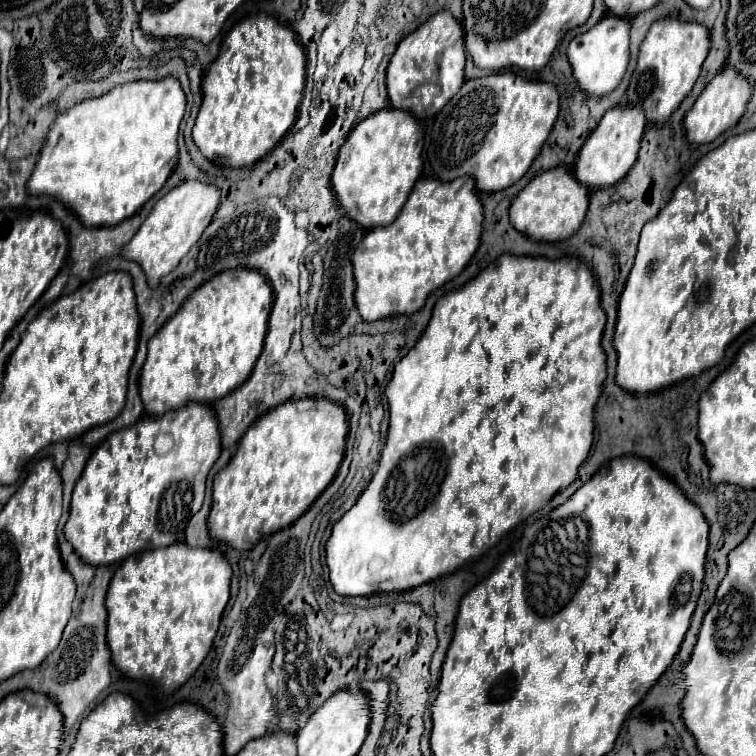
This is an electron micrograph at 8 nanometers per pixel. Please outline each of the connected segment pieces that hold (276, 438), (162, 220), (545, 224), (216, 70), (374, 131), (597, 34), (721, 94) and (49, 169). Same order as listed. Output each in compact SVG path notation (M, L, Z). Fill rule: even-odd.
M288 399L262 415L240 439L236 455L214 477L208 533L234 549L252 549L264 535L294 523L330 485L346 449L348 415L330 399Z
M182 181L170 189L162 199L156 201L152 213L142 223L138 233L122 247L122 257L138 263L146 275L150 287L158 287L160 279L174 271L182 257L188 255L192 245L200 239L204 229L210 225L220 203L220 191L214 185L200 181Z
M564 167L542 173L534 177L512 201L510 205L510 223L522 235L534 241L562 241L572 237L588 211L588 189L582 187Z
M253 15L236 23L202 81L204 99L192 131L200 153L220 167L238 169L272 151L296 121L304 93L304 59L294 31L276 17Z
M382 109L360 121L342 145L332 173L332 189L346 215L366 229L390 225L420 177L422 145L422 127L408 111Z
M608 15L602 21L598 21L590 31L576 35L570 41L566 55L572 65L574 79L578 81L578 87L582 87L582 91L586 91L590 97L604 97L604 95L612 93L618 87L618 83L622 81L626 67L628 67L628 59L630 59L628 31L630 31L628 19Z
M726 67L724 71L720 71L702 91L702 95L696 99L696 103L692 105L692 109L686 113L684 117L684 129L686 129L686 139L688 143L712 143L720 133L724 133L726 129L734 127L740 117L746 111L746 103L752 95L752 85L740 77L736 71L732 71L730 67Z
M174 77L118 85L102 97L76 103L52 123L34 171L28 179L30 195L50 195L68 205L84 227L112 227L132 217L162 189L178 161L178 131L186 109L186 95Z

